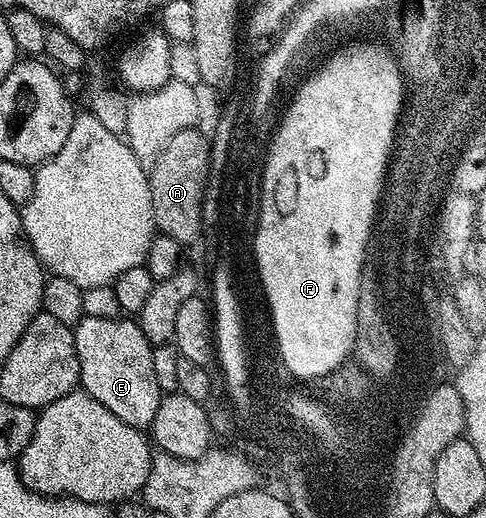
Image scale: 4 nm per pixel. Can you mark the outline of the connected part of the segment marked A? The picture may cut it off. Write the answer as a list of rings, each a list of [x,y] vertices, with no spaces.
[[[186,126],[163,148],[148,172],[153,225],[161,235],[174,238],[182,246],[189,246],[204,230],[202,216],[209,160],[209,139]]]

